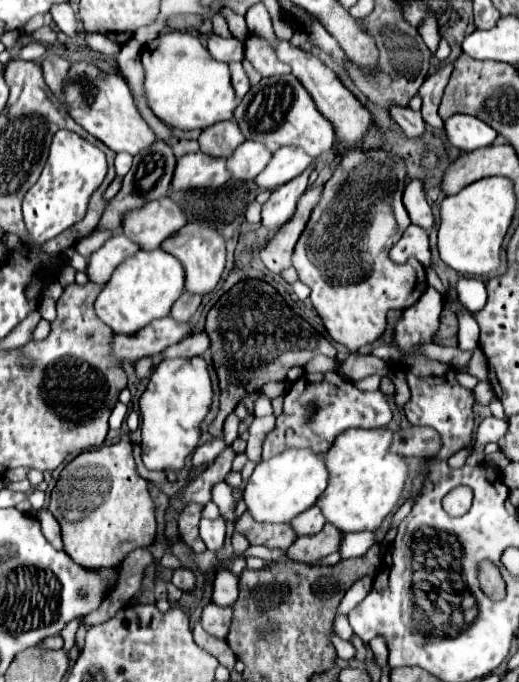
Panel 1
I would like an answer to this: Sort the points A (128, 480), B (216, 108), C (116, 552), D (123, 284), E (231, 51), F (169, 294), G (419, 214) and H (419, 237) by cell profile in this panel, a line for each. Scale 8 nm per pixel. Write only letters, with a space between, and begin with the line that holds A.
A C
B
D F
E
G
H

